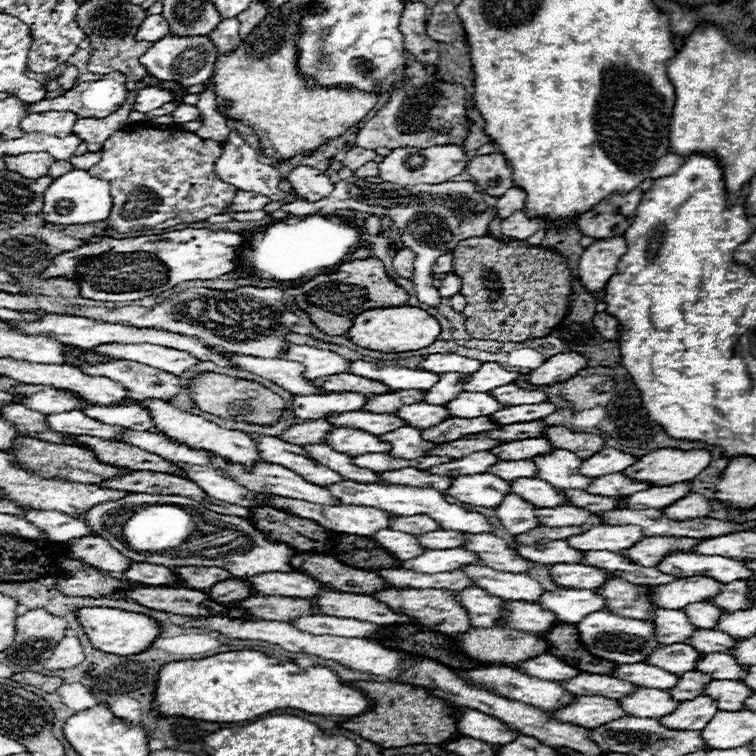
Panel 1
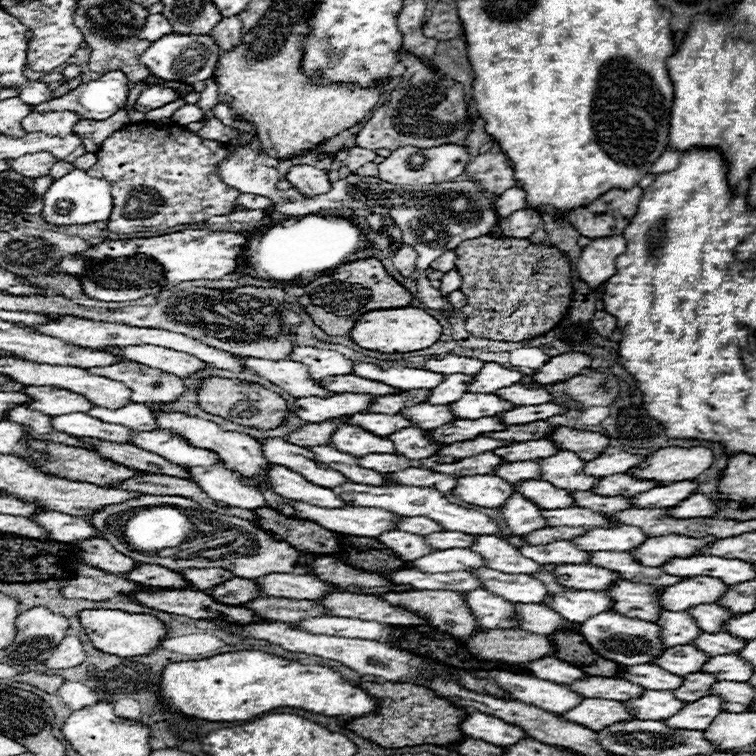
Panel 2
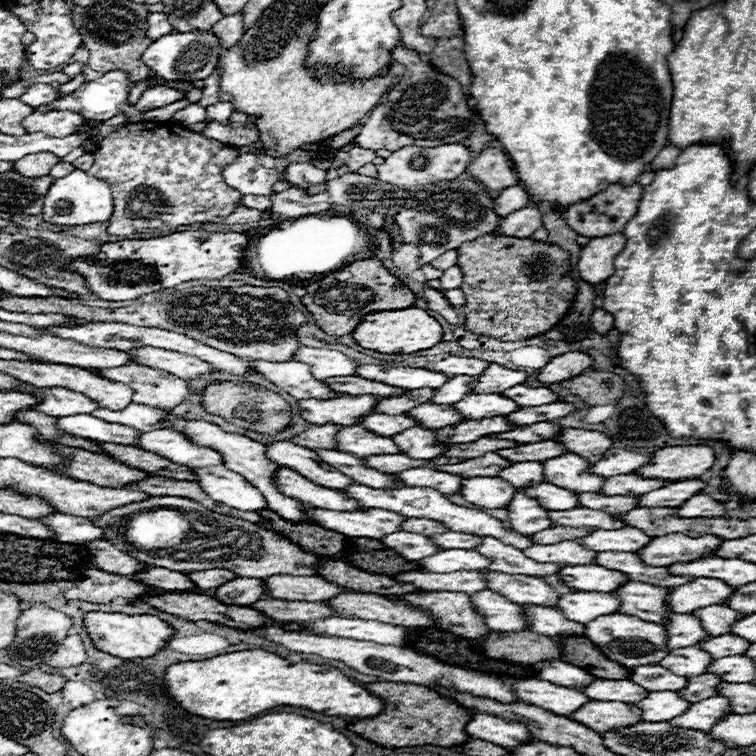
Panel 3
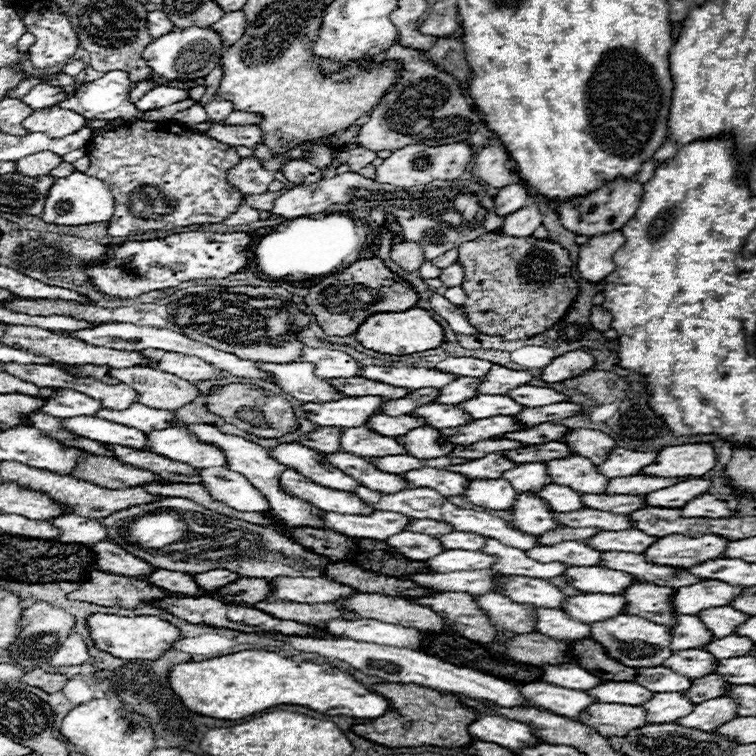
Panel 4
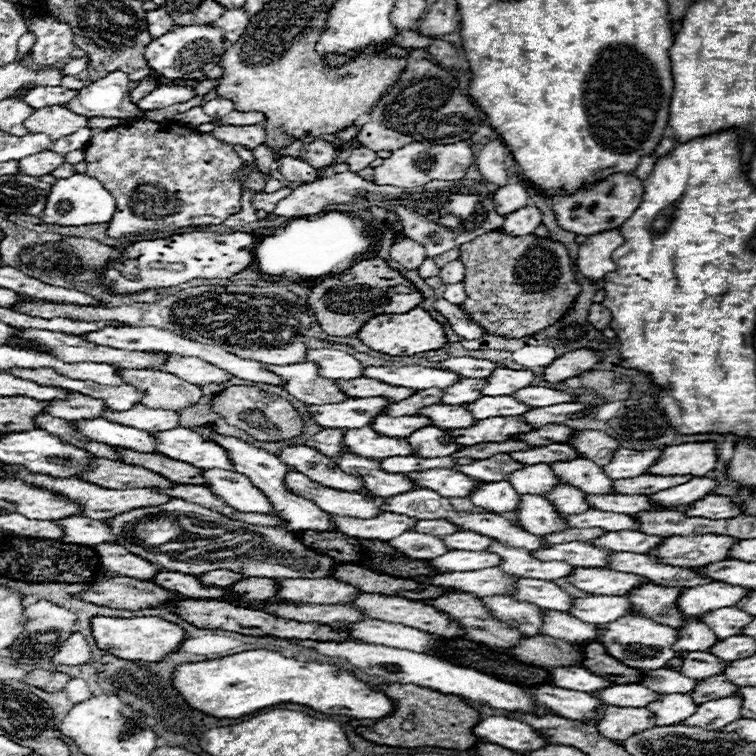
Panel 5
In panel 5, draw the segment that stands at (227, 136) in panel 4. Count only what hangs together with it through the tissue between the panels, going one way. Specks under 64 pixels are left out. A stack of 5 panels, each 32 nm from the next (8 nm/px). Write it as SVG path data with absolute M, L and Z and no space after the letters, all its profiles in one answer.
M256 124L256 126L218 125L212 134L232 146L242 144L246 148L256 148L266 142L266 130L260 124Z

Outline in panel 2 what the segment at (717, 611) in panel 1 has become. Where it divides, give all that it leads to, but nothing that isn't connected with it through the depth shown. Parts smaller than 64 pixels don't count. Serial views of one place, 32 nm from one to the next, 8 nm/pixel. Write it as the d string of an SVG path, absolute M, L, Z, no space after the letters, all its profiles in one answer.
M710 604L710 606L696 606L696 610L688 610L692 614L692 618L696 618L698 626L702 626L704 632L724 632L724 622L728 622L734 612L718 606L718 604Z

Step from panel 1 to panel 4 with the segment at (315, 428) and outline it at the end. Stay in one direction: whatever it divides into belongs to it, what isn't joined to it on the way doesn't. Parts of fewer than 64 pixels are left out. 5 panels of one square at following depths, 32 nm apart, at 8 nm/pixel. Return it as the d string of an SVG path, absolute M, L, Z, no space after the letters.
M318 428L302 438L304 446L312 446L314 450L334 454L340 452L340 428Z

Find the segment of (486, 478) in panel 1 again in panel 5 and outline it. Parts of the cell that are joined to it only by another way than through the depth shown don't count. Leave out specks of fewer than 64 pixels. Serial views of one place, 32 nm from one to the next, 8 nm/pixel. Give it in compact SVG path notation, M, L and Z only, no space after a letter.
M484 482L482 488L470 494L474 506L484 508L488 512L514 512L520 504L520 494L510 486L510 482Z

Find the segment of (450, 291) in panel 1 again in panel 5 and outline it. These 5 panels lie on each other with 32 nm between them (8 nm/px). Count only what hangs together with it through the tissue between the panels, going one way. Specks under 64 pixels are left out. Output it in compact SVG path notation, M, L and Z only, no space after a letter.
M454 260L450 264L446 264L442 270L440 270L440 278L444 284L456 284L456 282L462 282L464 278L464 264L460 260Z

